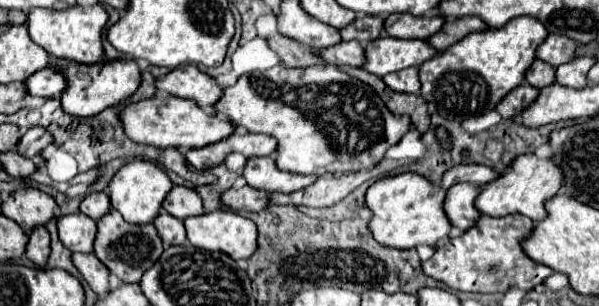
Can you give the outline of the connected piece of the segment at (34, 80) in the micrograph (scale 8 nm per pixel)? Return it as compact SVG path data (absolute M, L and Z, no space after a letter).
M42 69L42 71L36 71L34 75L30 75L30 79L24 81L26 83L26 89L30 95L36 95L36 97L52 97L52 95L58 95L64 91L66 87L66 79L54 71L54 69Z

